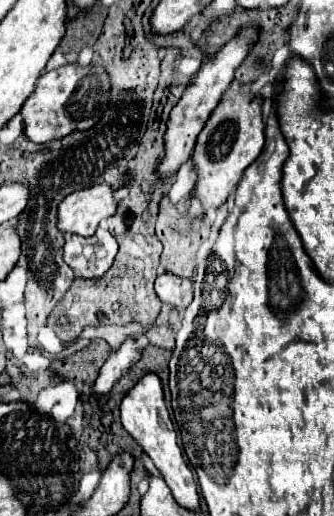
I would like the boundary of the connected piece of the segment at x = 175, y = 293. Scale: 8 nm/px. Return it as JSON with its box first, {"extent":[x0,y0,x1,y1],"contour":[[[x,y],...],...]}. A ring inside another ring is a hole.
{"extent":[155,272,193,310],"contour":[[[165,272],[155,280],[155,292],[161,302],[185,310],[193,298],[193,278],[179,278],[171,272]]]}

